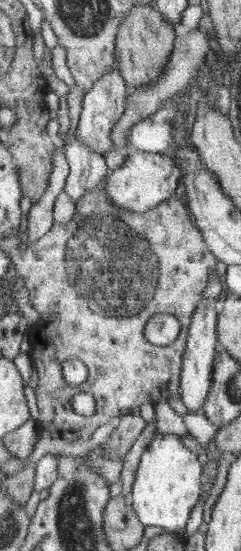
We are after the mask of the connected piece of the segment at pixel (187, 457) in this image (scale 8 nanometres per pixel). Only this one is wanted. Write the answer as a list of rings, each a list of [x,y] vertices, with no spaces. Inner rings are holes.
[[[157,434],[144,452],[138,469],[130,502],[145,526],[158,526],[167,533],[184,535],[194,506],[203,492],[203,466],[195,451],[190,450],[183,438],[174,434]]]

